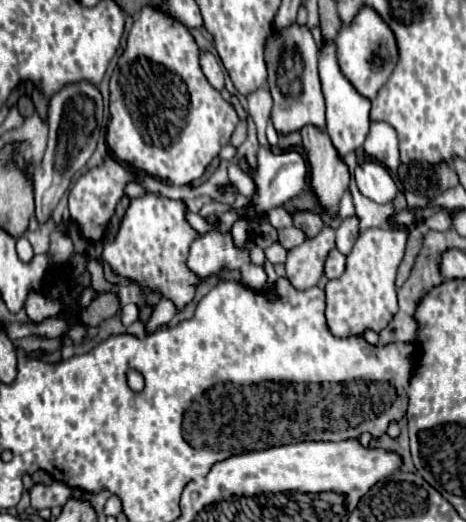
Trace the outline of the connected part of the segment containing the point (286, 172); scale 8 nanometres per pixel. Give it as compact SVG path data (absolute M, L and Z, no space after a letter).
M260 146L260 149L258 149L258 171L256 173L258 173L256 175L256 187L258 187L258 191L252 197L250 215L268 213L272 207L284 205L288 199L292 199L294 195L298 195L304 189L304 185L306 185L308 161L296 149L282 151L282 153L273 153L269 149L264 149L264 146Z

